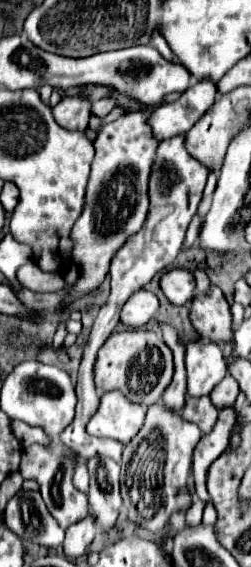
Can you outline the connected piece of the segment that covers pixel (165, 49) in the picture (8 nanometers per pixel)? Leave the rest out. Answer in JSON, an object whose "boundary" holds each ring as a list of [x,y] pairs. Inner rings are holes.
{"boundary":[[[153,35],[153,43],[151,43],[167,61],[175,61],[175,55],[173,55],[173,51],[169,49],[169,45],[167,45],[167,41],[161,37],[161,35]]]}

